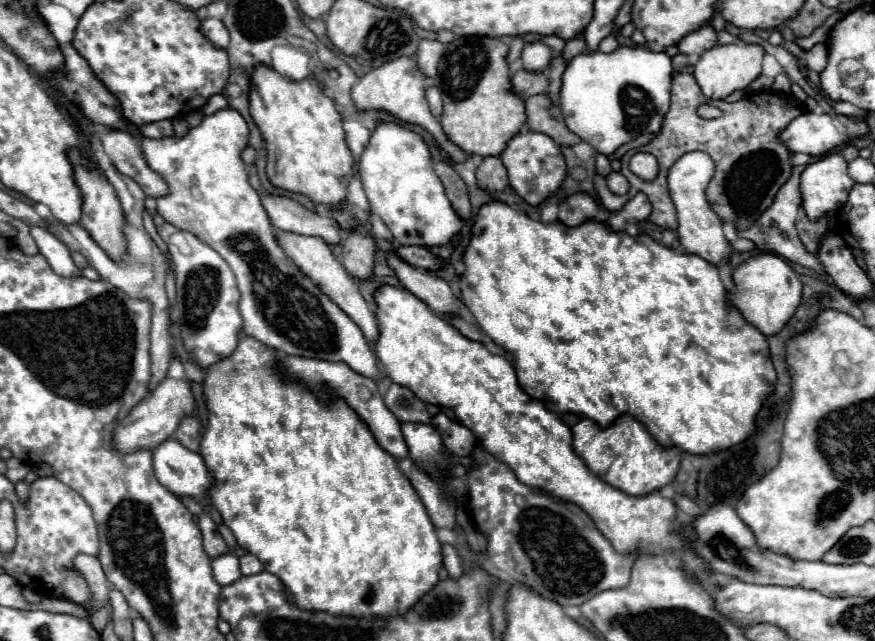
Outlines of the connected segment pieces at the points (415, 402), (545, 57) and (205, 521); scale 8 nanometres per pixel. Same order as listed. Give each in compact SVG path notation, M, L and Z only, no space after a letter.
M392 384L384 396L386 408L400 420L400 422L422 422L428 424L432 416L426 410L426 404L406 386Z
M542 42L526 44L522 50L522 66L528 72L544 72L550 66L550 60L552 60L552 50Z
M202 514L202 516L200 516L198 526L200 526L202 538L204 538L204 550L206 550L206 554L208 554L208 556L216 558L216 556L220 556L220 554L226 554L226 552L228 552L226 542L224 542L224 540L222 540L222 536L218 534L216 524L214 524L214 520L212 520L208 514Z

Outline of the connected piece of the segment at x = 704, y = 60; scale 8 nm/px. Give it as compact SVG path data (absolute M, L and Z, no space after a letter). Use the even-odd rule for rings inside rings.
M728 44L728 46L714 46L712 50L704 52L696 66L694 66L694 78L700 86L702 94L710 100L724 100L734 90L744 90L752 80L760 76L764 50L754 44Z

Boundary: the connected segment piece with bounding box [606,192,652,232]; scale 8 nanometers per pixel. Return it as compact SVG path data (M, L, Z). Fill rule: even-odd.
M640 192L632 200L628 200L622 210L618 210L616 214L612 212L612 216L606 220L606 226L614 232L622 232L624 224L638 224L638 222L646 220L650 216L650 212L652 212L652 206L650 206L648 198Z

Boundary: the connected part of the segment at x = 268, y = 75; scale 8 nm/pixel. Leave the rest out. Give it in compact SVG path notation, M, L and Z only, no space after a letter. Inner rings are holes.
M258 66L250 80L250 114L266 140L266 174L272 186L294 194L304 194L314 204L322 204L328 210L338 210L348 196L348 184L354 178L354 160L346 146L342 116L338 114L334 102L322 92L318 82L312 76L302 82L290 82L276 70Z

